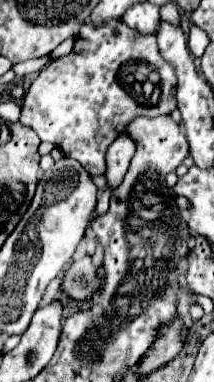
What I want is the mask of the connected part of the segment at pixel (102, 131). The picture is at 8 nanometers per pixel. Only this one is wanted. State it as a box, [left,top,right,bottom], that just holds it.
[19,20,177,176]

